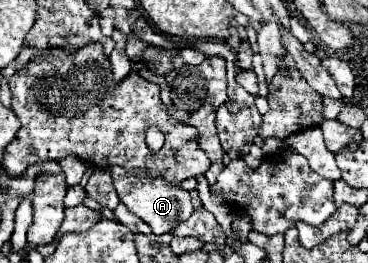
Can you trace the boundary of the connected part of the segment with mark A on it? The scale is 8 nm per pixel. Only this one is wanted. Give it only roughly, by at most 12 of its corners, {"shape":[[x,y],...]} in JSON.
{"shape":[[110,169],[120,201],[156,235],[192,215],[190,191],[142,169]]}

